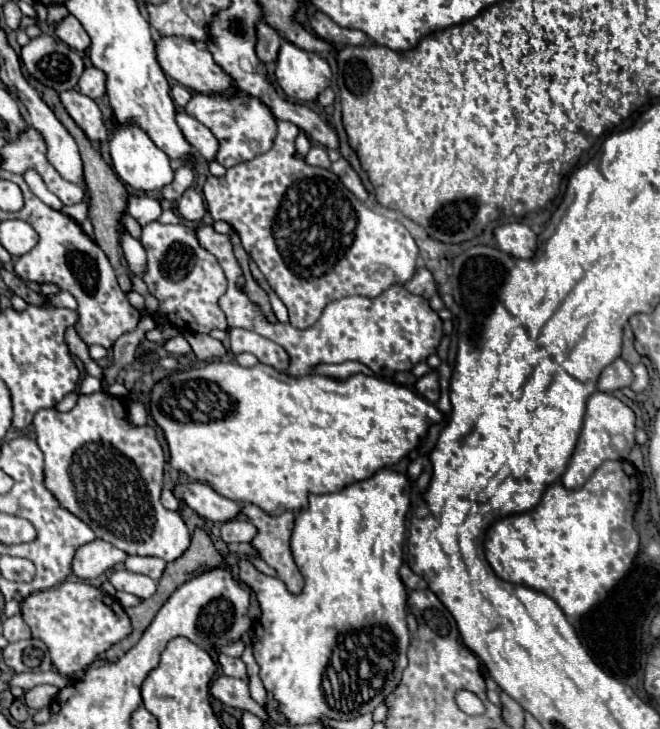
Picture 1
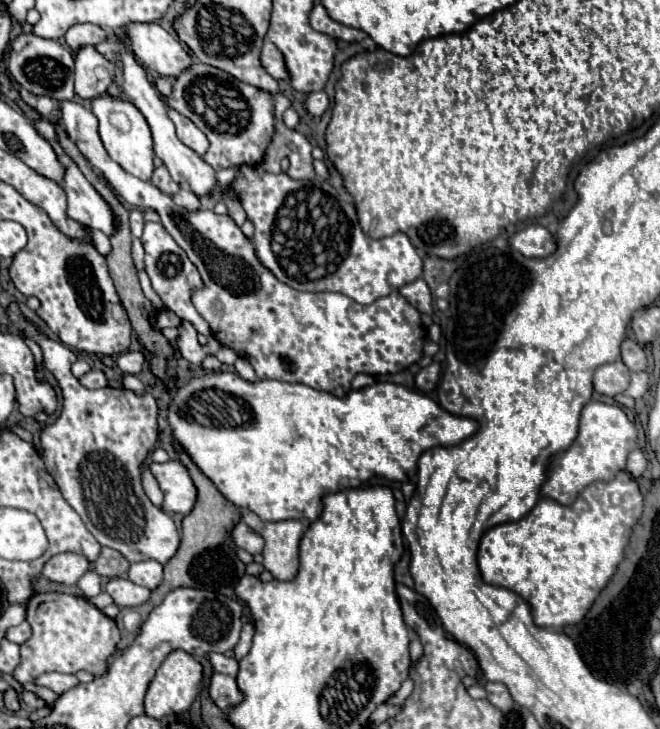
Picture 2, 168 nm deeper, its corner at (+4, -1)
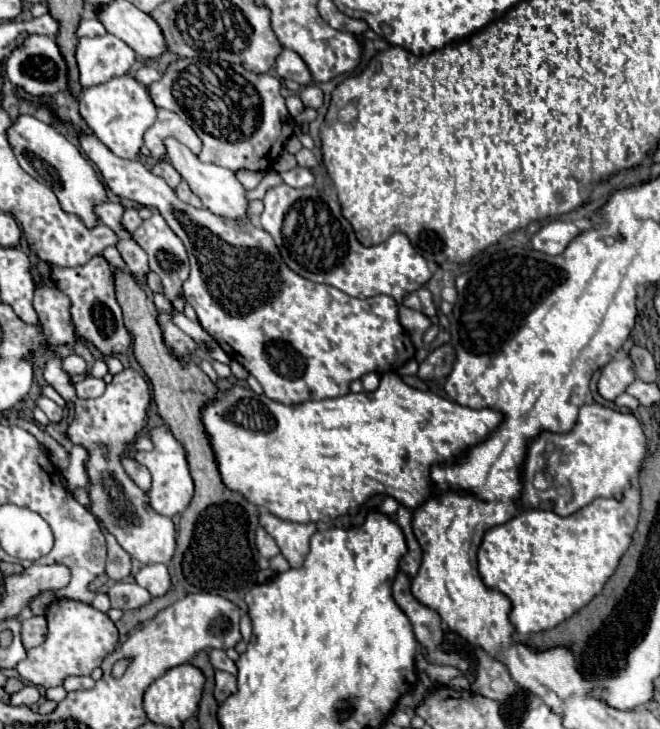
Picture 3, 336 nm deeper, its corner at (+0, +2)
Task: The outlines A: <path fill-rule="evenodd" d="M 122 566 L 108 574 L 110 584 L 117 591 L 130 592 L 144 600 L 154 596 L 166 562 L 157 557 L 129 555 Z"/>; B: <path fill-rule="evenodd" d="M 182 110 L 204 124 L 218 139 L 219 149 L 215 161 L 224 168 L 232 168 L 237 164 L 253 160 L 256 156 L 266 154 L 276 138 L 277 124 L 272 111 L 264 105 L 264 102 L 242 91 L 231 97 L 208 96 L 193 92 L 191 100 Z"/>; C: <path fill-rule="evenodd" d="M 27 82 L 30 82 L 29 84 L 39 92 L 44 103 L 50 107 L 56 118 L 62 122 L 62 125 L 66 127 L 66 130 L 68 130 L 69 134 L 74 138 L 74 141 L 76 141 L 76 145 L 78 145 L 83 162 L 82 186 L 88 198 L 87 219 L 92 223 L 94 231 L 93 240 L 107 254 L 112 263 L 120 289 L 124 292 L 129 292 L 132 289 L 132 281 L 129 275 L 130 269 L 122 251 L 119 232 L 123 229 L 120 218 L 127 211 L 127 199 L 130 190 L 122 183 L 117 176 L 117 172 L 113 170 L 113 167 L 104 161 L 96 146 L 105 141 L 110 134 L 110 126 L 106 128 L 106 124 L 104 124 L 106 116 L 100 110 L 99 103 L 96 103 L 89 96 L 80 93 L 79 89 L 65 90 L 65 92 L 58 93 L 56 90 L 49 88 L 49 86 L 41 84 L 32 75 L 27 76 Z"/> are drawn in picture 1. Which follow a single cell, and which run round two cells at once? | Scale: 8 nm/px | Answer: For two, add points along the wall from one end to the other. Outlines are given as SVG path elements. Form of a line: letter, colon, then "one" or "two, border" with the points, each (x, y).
A: two, border (123, 568), (143, 573), (156, 581)
B: one
C: two, border (59, 93), (58, 97), (61, 104), (71, 119), (96, 144)

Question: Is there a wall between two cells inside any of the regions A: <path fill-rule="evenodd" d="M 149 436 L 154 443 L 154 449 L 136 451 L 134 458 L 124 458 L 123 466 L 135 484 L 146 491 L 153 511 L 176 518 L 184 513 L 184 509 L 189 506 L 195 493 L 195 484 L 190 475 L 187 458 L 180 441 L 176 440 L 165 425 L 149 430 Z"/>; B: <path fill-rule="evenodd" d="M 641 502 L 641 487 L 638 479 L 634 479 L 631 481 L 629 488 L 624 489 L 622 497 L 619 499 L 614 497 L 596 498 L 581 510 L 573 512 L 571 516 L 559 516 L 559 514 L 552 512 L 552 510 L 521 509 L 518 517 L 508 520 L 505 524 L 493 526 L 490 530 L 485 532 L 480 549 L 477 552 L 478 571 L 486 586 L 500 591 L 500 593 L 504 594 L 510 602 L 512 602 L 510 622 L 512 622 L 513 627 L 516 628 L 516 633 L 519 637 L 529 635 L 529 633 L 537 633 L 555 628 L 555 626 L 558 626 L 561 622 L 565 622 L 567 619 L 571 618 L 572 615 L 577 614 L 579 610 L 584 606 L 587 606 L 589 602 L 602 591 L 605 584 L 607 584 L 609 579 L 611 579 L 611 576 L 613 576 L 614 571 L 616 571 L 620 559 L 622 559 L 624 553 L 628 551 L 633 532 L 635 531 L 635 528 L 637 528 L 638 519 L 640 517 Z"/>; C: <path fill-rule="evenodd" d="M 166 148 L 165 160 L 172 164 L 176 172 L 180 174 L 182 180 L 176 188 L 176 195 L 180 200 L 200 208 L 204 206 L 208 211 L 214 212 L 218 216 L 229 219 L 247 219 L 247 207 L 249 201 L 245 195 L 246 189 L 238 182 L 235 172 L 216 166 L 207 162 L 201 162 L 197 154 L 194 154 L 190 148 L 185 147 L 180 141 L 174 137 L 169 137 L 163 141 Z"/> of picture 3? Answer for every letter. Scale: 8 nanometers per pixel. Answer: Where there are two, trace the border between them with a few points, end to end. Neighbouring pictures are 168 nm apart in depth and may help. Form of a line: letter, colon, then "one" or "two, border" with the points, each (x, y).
A: two, border (134, 459), (141, 463), (150, 474), (151, 485), (147, 492)
B: one
C: two, border (182, 179), (192, 192), (203, 205)

